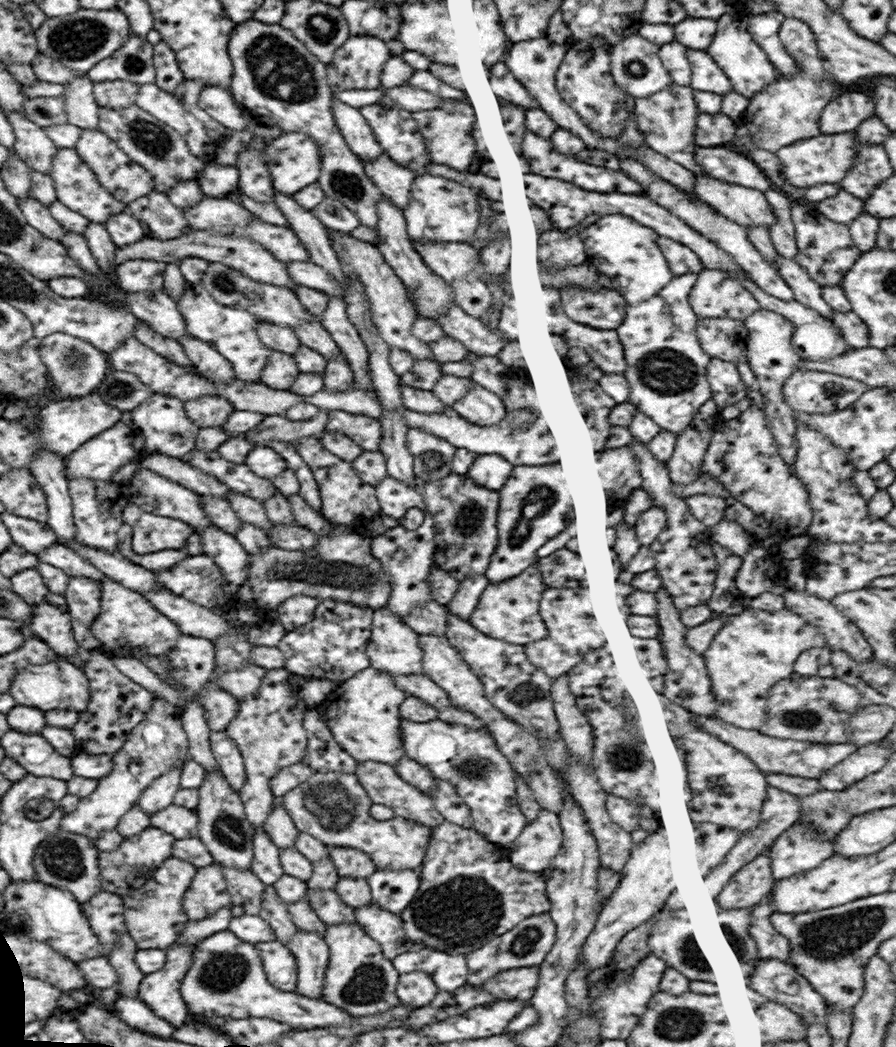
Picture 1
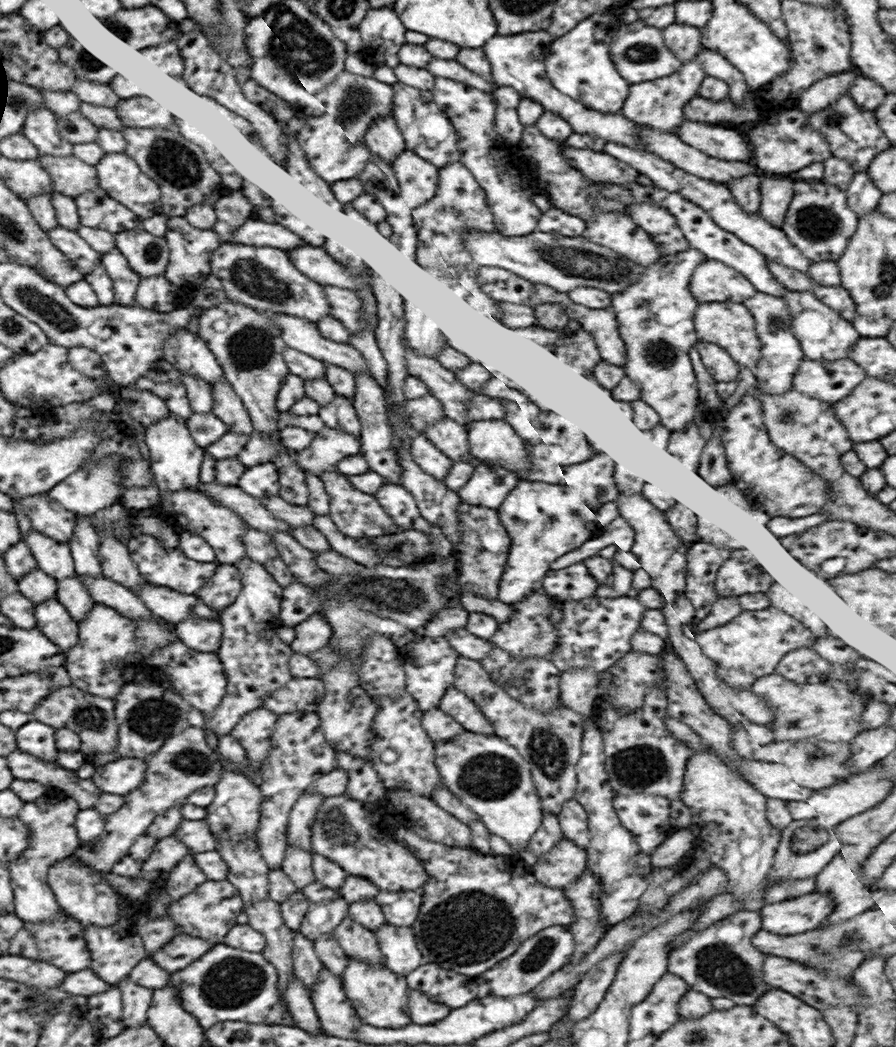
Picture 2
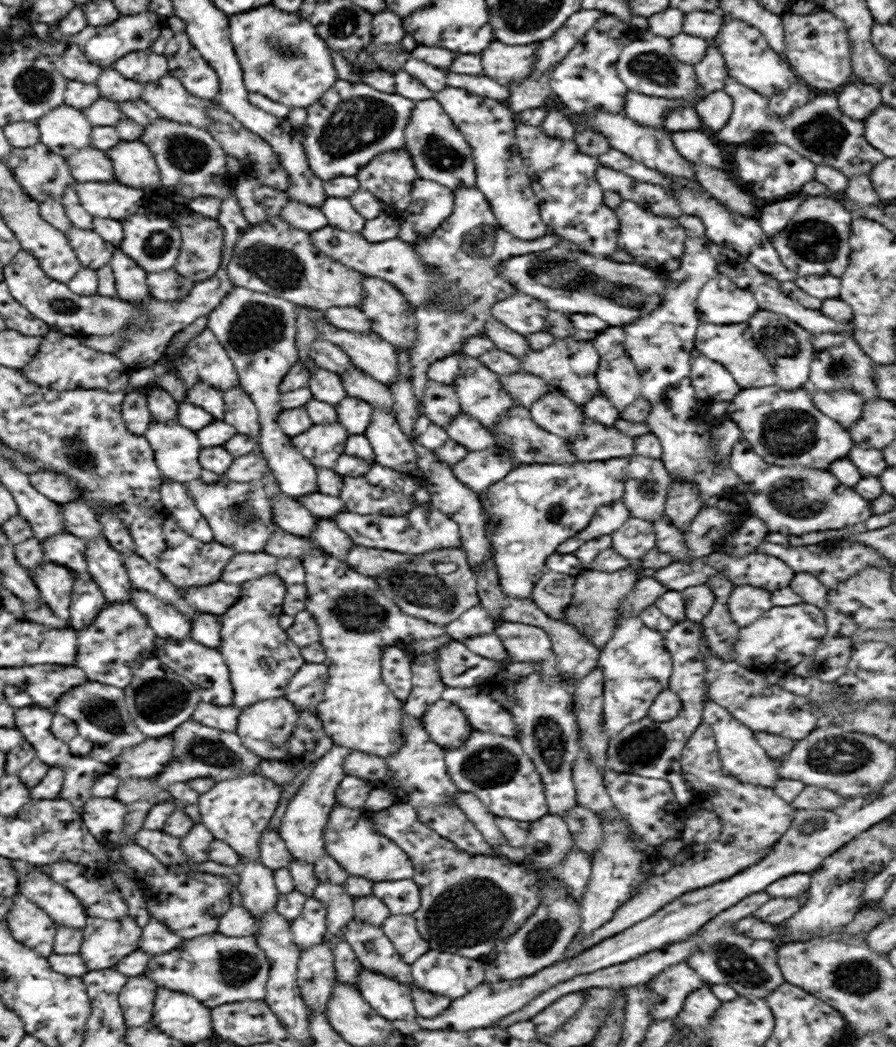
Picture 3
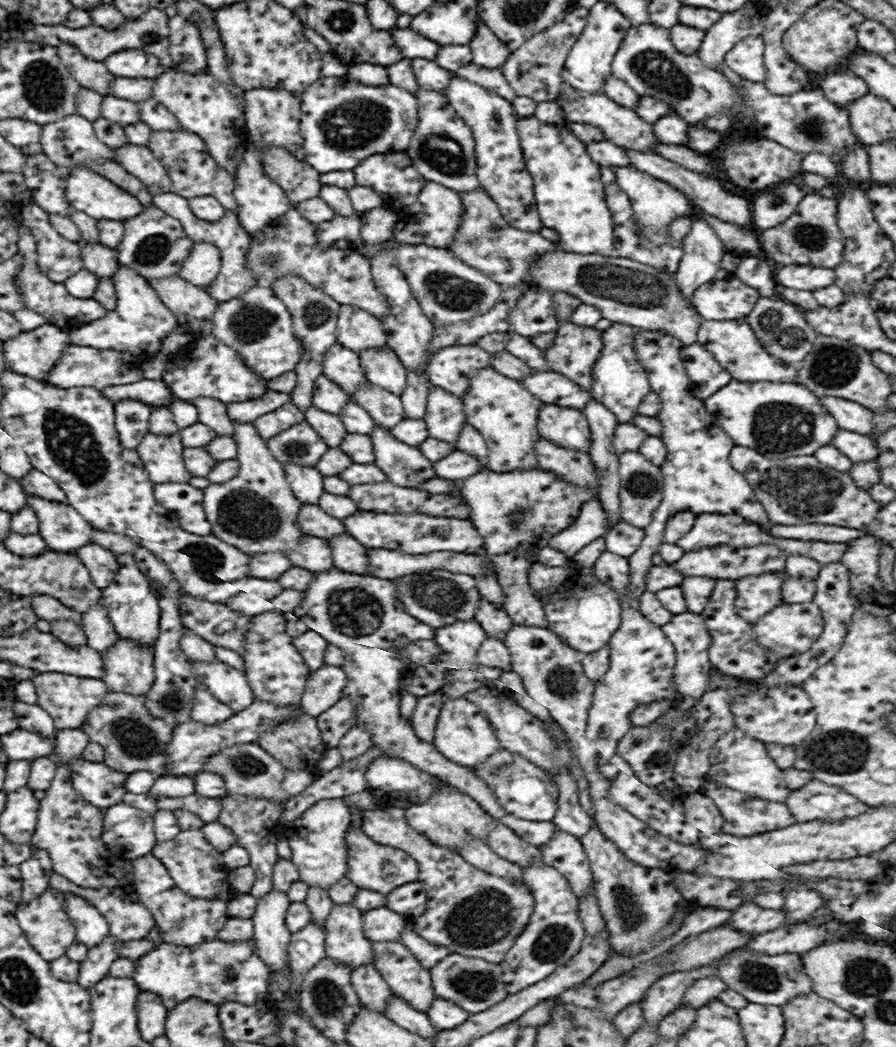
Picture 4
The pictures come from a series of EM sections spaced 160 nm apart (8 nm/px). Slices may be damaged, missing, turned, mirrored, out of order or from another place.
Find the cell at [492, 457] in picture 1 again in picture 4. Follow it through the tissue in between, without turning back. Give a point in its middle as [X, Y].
[460, 466]

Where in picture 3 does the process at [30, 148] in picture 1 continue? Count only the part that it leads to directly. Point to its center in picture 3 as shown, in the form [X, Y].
[89, 165]

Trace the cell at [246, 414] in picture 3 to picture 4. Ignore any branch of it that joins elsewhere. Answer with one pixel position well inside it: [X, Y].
[257, 512]

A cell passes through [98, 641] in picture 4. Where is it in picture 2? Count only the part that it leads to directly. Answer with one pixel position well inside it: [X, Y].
[70, 592]

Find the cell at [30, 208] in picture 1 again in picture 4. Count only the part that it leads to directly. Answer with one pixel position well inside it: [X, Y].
[103, 260]

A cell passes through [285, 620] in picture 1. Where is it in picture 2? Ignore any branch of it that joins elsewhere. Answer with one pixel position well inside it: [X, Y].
[315, 633]

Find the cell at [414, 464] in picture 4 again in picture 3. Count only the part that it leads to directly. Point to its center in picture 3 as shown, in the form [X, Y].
[392, 449]

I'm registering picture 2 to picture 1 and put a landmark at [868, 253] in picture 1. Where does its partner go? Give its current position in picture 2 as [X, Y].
[863, 236]

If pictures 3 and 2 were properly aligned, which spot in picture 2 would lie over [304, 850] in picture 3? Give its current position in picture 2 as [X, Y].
[305, 864]

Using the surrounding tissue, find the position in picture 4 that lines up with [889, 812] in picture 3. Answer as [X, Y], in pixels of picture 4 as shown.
[882, 808]

